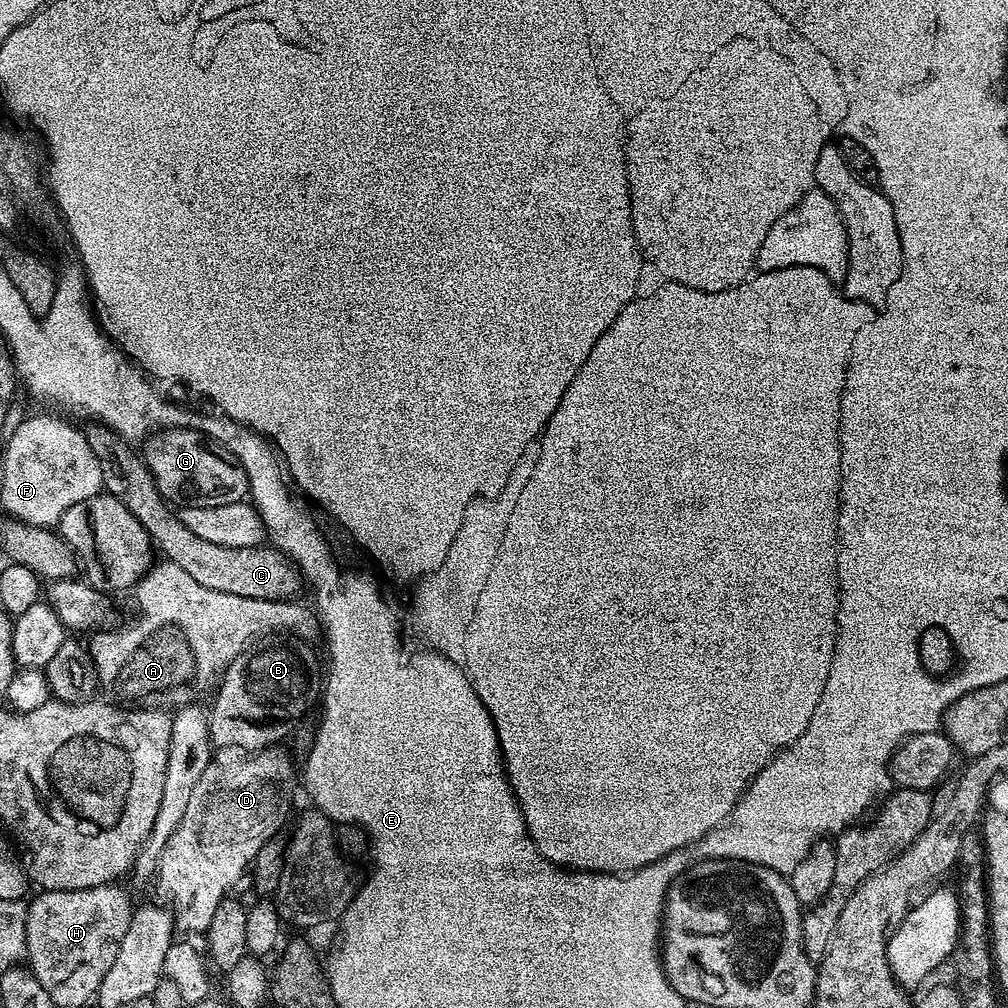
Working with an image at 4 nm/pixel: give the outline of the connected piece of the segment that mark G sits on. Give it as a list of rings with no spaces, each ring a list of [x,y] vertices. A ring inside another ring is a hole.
[[[193,428],[157,431],[145,443],[145,464],[162,497],[178,506],[210,507],[243,501],[250,490],[248,475],[228,449]]]

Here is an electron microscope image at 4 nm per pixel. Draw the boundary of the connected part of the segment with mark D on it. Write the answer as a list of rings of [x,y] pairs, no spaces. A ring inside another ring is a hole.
[[[269,748],[245,755],[241,764],[232,756],[235,755],[217,755],[206,766],[202,778],[198,778],[198,786],[194,786],[190,793],[190,802],[182,814],[182,822],[178,822],[178,830],[170,834],[170,842],[166,842],[156,867],[160,892],[165,896],[163,899],[179,931],[181,928],[184,932],[207,933],[214,910],[218,910],[218,906],[231,893],[231,886],[238,876],[249,871],[258,850],[262,850],[264,843],[283,829],[280,827],[288,816],[292,783],[298,780],[298,775],[289,768],[288,759]]]

